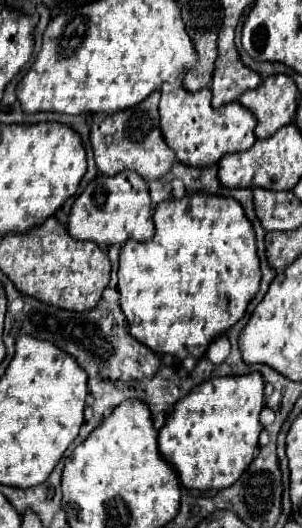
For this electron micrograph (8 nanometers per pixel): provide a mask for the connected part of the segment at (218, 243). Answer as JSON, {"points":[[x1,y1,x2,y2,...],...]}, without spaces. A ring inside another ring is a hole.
{"points":[[188,192,184,198,160,202,154,208,154,226,156,234,150,240,128,240,120,248,118,292,122,312,126,314,130,334,156,354,174,354,180,360,188,356,202,358,208,344,244,316,248,302,260,288,262,272,252,222,234,198]]}

